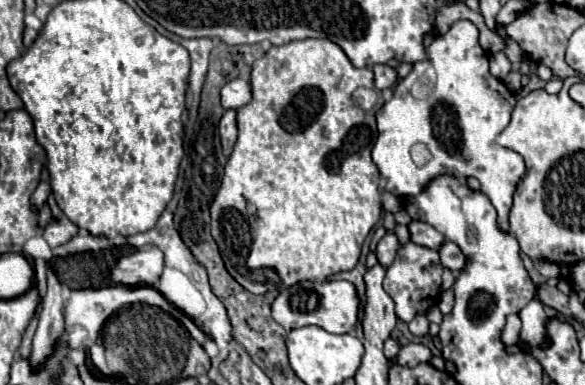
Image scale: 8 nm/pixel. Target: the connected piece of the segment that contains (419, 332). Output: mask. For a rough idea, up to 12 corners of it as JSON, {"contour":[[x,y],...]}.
{"contour":[[423,314],[409,324],[413,336],[429,334],[429,320]]}

